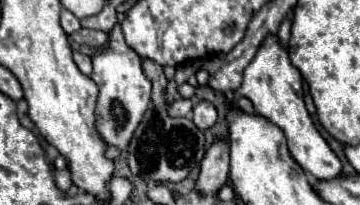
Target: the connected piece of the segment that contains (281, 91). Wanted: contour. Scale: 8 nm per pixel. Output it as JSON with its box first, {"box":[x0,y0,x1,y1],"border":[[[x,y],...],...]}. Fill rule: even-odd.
{"box":[238,35,342,179],"border":[[[266,35],[260,49],[256,51],[256,57],[250,61],[250,65],[244,69],[244,81],[238,89],[238,95],[244,95],[252,101],[254,111],[262,117],[276,123],[286,139],[288,139],[288,151],[294,157],[294,161],[314,175],[316,179],[332,179],[342,173],[342,163],[334,155],[334,151],[328,147],[326,139],[320,135],[316,125],[312,123],[306,107],[304,107],[304,89],[302,89],[302,75],[300,71],[290,63],[288,49],[280,45],[278,35]]]}

